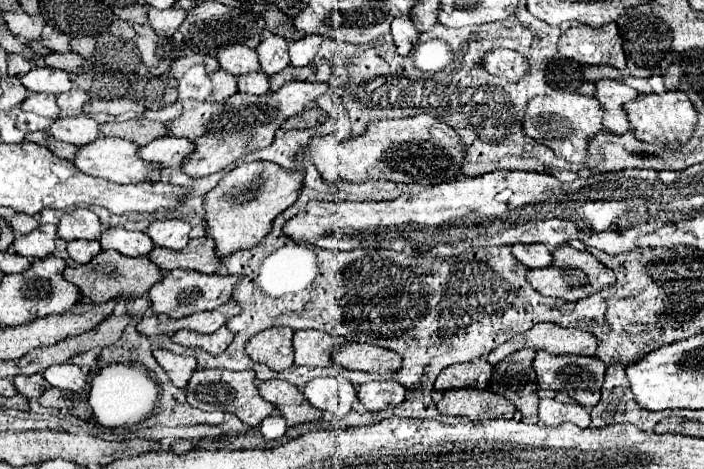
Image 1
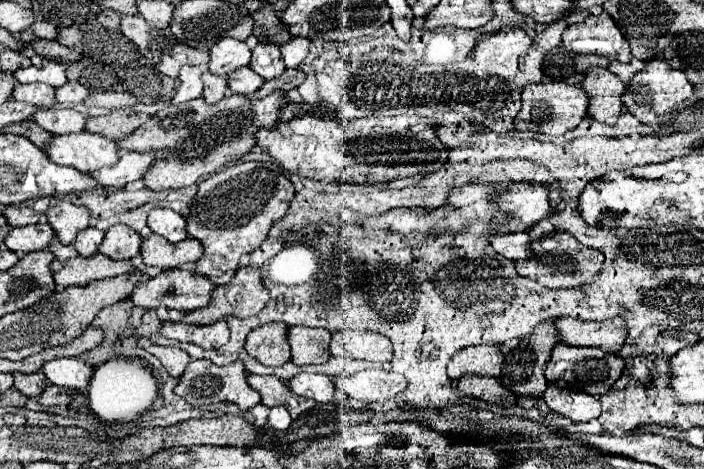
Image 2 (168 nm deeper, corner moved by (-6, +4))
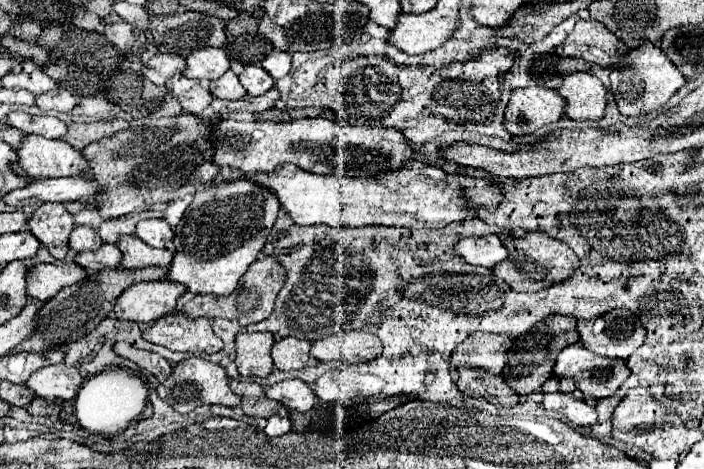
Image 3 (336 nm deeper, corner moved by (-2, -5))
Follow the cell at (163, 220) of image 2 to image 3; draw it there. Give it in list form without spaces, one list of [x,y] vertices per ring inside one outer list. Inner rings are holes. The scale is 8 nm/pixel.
[[[150,218],[150,220],[140,220],[136,224],[136,232],[134,232],[142,242],[146,242],[152,248],[168,248],[174,232],[168,226],[166,220],[160,218]]]

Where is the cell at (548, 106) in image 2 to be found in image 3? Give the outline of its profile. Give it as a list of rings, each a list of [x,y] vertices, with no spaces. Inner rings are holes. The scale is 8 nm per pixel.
[[[526,86],[510,94],[504,114],[504,128],[514,134],[532,134],[534,130],[554,124],[564,116],[564,100],[556,90]]]

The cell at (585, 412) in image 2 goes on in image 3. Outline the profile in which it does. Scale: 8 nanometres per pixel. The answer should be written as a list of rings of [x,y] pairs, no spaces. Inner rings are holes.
[[[561,391],[545,393],[542,405],[546,410],[562,412],[572,422],[572,426],[592,426],[598,420],[596,408],[588,406],[583,399],[578,399],[573,394]]]

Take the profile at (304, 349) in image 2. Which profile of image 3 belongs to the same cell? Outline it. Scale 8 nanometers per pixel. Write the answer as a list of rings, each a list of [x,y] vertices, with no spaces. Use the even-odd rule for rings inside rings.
[[[290,336],[278,340],[272,348],[274,366],[278,370],[298,370],[304,366],[318,364],[318,360],[310,356],[310,346],[312,342],[290,338]]]

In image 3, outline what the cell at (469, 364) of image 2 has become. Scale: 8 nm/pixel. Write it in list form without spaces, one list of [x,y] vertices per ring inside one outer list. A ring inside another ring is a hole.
[[[474,332],[452,352],[450,364],[452,366],[474,364],[498,374],[506,364],[506,354],[510,348],[512,348],[512,338],[508,334]]]

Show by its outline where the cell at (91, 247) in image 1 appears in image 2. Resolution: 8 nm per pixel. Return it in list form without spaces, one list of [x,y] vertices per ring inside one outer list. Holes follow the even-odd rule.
[[[88,227],[88,229],[78,233],[78,237],[74,241],[74,247],[82,257],[92,257],[92,255],[96,255],[102,239],[104,239],[102,231],[98,231],[94,227]]]

